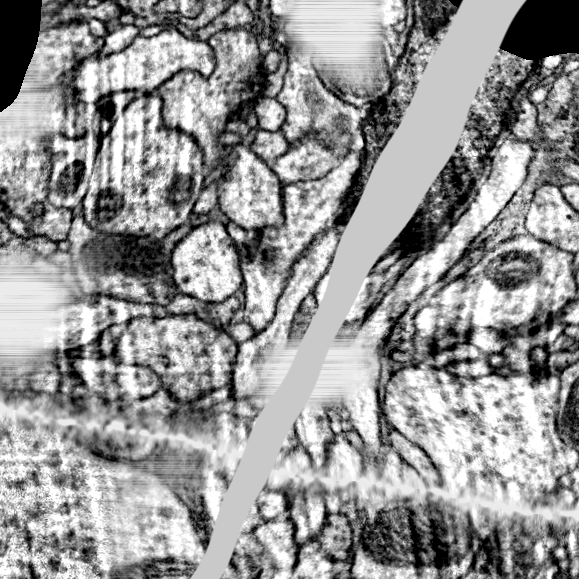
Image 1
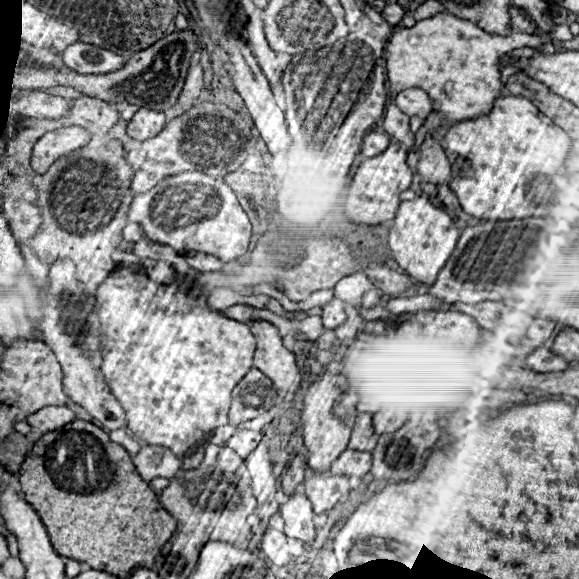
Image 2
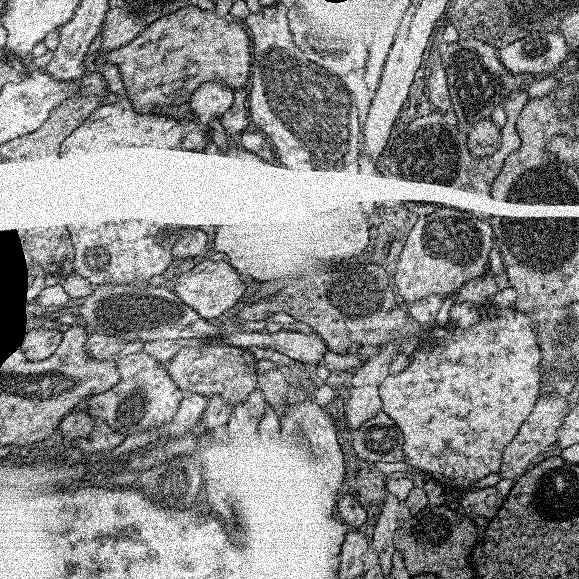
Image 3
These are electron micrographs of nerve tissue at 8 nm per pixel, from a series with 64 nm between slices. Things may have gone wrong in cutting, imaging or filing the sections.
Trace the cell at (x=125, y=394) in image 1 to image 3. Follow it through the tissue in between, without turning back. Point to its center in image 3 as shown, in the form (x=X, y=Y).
(x=140, y=396)

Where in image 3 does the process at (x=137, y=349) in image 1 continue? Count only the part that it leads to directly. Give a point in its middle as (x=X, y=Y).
(x=224, y=369)

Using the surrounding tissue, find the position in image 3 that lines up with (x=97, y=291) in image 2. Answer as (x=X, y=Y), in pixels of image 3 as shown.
(x=530, y=335)

